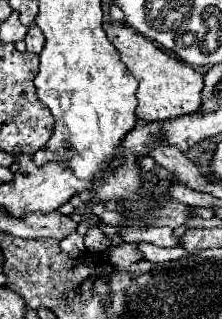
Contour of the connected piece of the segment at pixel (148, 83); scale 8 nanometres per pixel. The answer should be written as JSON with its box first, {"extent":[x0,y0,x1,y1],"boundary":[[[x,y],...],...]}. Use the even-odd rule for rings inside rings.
{"extent":[104,22,204,122],"boundary":[[[106,22],[104,30],[106,30],[110,42],[116,46],[120,60],[126,64],[128,72],[134,74],[134,78],[140,84],[138,90],[136,90],[136,98],[138,98],[136,114],[138,114],[138,118],[142,118],[146,122],[172,120],[172,118],[196,112],[200,108],[200,92],[204,88],[202,72],[194,70],[192,66],[184,64],[182,60],[160,50],[148,38],[134,32],[126,24]]]}

